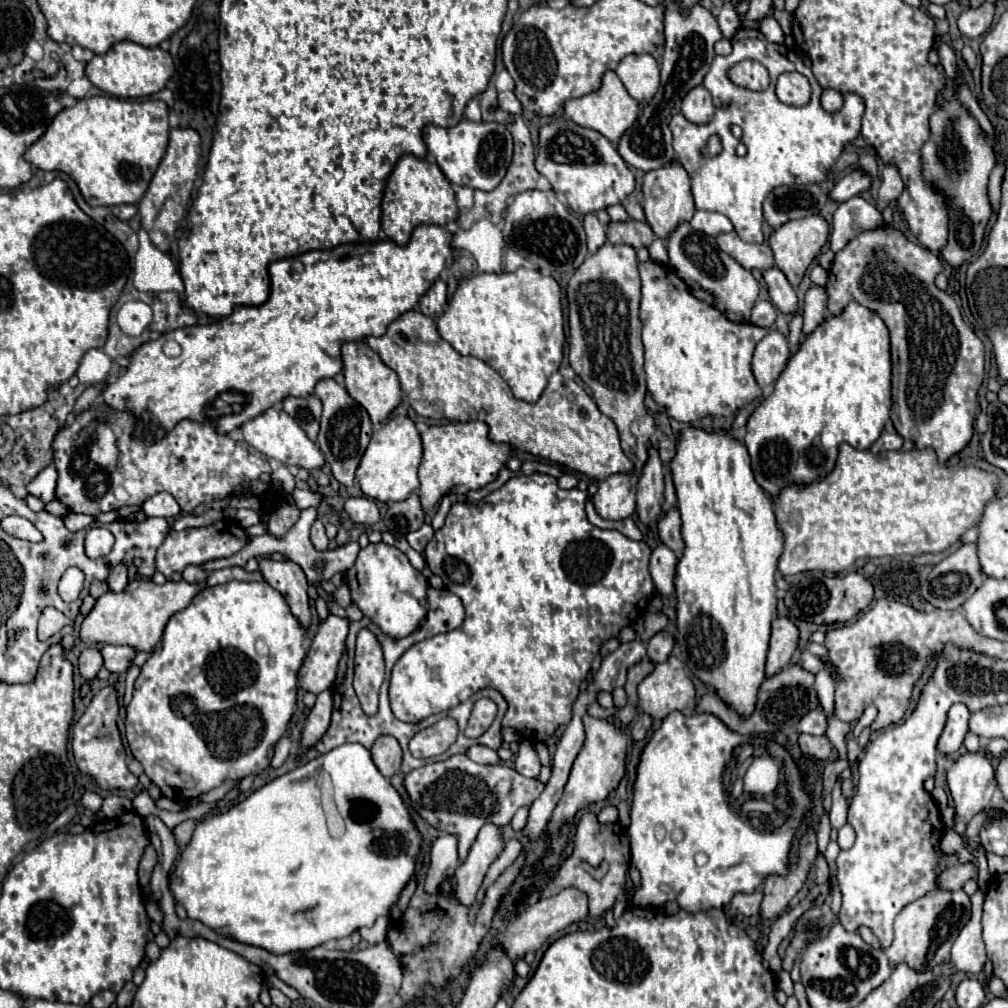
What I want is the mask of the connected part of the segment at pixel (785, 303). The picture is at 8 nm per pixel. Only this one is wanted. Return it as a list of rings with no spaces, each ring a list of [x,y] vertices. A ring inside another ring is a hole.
[[[771,267],[771,269],[763,271],[763,279],[767,283],[767,291],[769,291],[773,305],[783,313],[795,313],[797,311],[797,295],[795,295],[793,287],[789,285],[787,277],[777,267]]]

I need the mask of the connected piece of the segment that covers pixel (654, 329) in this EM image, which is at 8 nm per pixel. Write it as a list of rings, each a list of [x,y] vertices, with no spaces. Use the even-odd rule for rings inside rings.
[[[645,261],[639,263],[641,273],[641,321],[645,345],[647,391],[665,415],[681,423],[693,423],[703,417],[735,415],[745,405],[763,395],[751,373],[751,357],[755,345],[767,335],[765,327],[753,323],[731,323],[719,309],[699,301],[685,281],[681,281],[667,265]]]

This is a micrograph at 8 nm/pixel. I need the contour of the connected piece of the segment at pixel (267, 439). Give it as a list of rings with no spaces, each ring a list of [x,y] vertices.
[[[271,407],[269,411],[261,413],[259,417],[243,423],[241,431],[243,431],[247,445],[255,447],[257,451],[267,455],[269,459],[275,459],[287,467],[295,465],[295,467],[305,467],[305,469],[317,469],[325,463],[325,459],[323,459],[321,451],[315,447],[315,443],[309,441],[305,431],[279,407]]]

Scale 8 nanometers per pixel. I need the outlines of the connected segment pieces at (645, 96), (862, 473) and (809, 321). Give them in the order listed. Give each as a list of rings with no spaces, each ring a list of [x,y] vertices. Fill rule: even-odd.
[[[627,55],[615,69],[633,99],[649,103],[659,89],[659,63],[651,55]]]
[[[843,443],[843,445],[839,445],[839,457],[837,457],[837,463],[829,475],[825,475],[817,481],[811,481],[811,483],[791,483],[791,485],[783,487],[777,497],[773,497],[773,511],[777,517],[777,529],[783,533],[783,539],[785,539],[777,569],[781,575],[795,575],[801,571],[815,571],[815,569],[841,573],[849,565],[853,565],[859,557],[885,557],[885,555],[905,555],[905,553],[919,555],[919,553],[943,551],[949,545],[953,545],[969,527],[973,527],[977,523],[977,517],[983,513],[987,501],[995,495],[997,485],[999,485],[999,481],[993,473],[985,473],[985,471],[979,471],[975,467],[939,465],[937,457],[931,449],[923,449],[923,451],[913,449],[913,451],[903,451],[903,453],[901,451],[887,451],[887,457],[885,457],[885,455],[873,455],[871,451],[859,451],[859,449],[853,449],[851,445]]]
[[[813,285],[805,293],[803,303],[803,335],[811,333],[823,319],[825,319],[825,305],[827,305],[827,293],[823,287]]]

